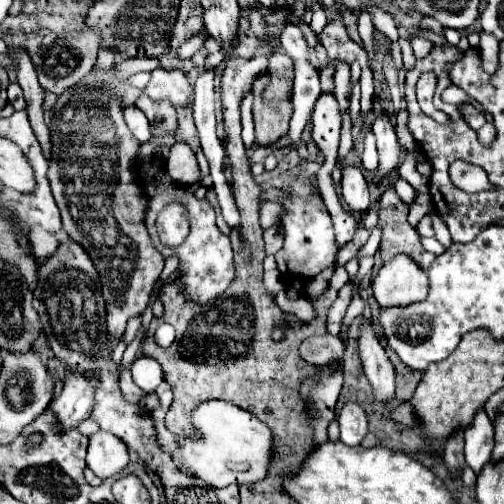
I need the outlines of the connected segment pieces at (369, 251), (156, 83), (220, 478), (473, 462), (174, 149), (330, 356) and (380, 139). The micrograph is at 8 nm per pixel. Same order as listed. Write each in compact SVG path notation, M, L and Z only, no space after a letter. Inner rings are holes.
M375 226L375 228L371 230L371 236L369 236L369 240L361 246L361 250L357 252L357 258L373 256L373 254L377 252L377 248L379 248L379 226Z
M155 68L143 94L153 102L169 100L173 108L187 108L193 104L191 82L179 68Z
M163 382L155 392L161 400L161 406L159 410L151 412L151 416L155 420L159 444L163 446L165 452L173 456L175 462L177 460L183 462L181 470L185 474L197 476L217 488L223 488L229 484L243 486L243 484L255 484L255 482L265 480L271 456L275 452L275 444L273 444L271 428L263 424L261 420L257 420L255 414L251 414L249 410L245 412L243 408L231 402L223 402L223 400L203 402L193 410L193 424L197 430L203 432L203 440L185 440L185 438L171 434L165 426L165 414L171 406L171 386Z
M481 408L475 414L473 422L465 428L465 462L477 474L491 460L491 452L493 452L493 424L487 412Z
M175 142L171 146L171 154L165 162L165 172L169 174L169 178L175 182L175 186L191 186L197 182L199 176L199 164L197 158L193 156L191 148L185 142Z
M323 334L305 338L299 346L299 356L309 364L331 364L343 354L345 342L339 336ZM339 354L339 356L337 356Z
M379 114L375 124L373 124L373 134L377 138L377 152L379 152L379 180L387 178L399 164L399 154L401 154L401 144L397 142L395 130L389 122L387 114Z

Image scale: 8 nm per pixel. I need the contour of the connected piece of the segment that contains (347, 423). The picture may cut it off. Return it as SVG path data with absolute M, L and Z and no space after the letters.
M349 402L339 412L339 428L341 428L341 442L347 446L359 446L367 434L367 414L361 404Z

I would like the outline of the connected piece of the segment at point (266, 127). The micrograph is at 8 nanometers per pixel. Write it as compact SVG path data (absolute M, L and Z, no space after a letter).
M255 96L253 116L255 116L255 144L259 146L275 146L289 132L289 118L293 106L285 102L285 106L273 108L263 98Z

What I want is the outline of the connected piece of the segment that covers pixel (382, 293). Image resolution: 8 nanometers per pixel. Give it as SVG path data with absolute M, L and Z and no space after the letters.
M399 254L381 266L371 288L379 306L407 306L427 298L429 278L415 260Z

